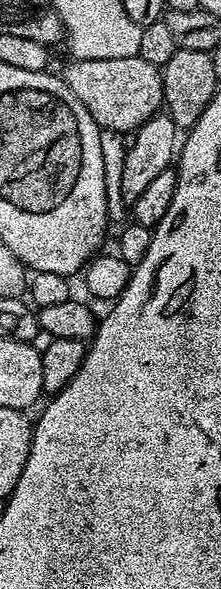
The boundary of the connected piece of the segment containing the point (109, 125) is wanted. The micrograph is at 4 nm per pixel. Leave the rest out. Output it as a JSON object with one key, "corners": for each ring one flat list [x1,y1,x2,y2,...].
{"corners":[[142,56,127,58,103,58,102,60,70,59,63,71,65,84,87,106,87,114,96,122,98,128,118,134,136,133,152,116,162,111,165,103,162,69,147,62]]}

